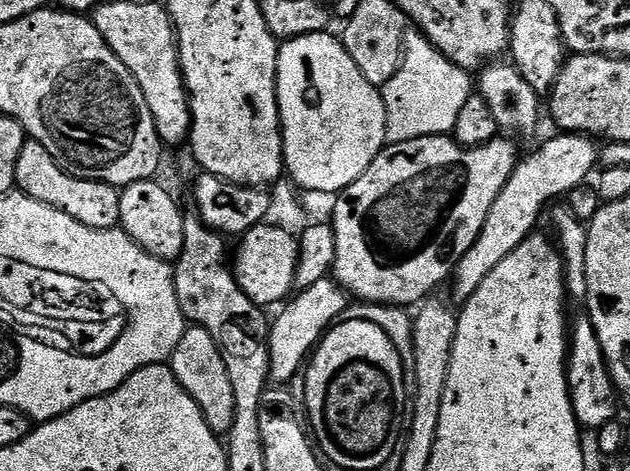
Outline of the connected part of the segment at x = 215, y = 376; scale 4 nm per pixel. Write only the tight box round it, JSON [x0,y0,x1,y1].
[171,325,235,436]

